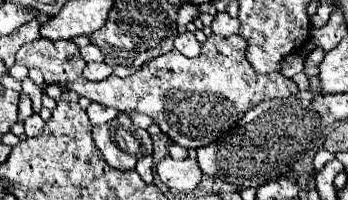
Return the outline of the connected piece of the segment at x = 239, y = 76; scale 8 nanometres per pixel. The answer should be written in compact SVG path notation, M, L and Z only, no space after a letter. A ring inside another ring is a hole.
M210 35L202 43L202 53L196 59L184 57L180 51L172 49L142 65L132 77L110 75L104 81L92 83L84 77L64 83L66 89L76 91L90 101L114 107L122 113L134 111L152 117L152 121L178 145L186 149L206 147L214 143L224 131L232 129L236 121L254 105L266 99L284 99L298 93L292 79L286 79L280 71L276 73L256 73L246 59L244 37L216 37Z

